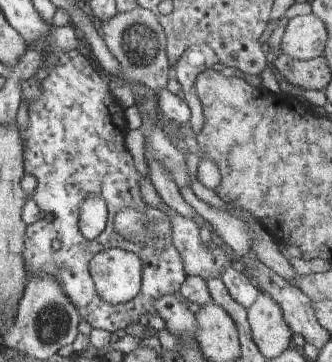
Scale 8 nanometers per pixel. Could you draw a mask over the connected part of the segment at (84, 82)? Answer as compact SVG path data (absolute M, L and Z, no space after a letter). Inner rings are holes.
M78 50L60 52L57 58L50 56L46 66L50 68L50 74L42 82L42 96L32 102L30 126L26 130L22 130L21 133L25 145L25 172L36 178L37 188L34 190L32 199L42 215L42 218L28 225L26 231L25 258L26 270L29 271L28 280L34 280L34 276L42 276L42 274L54 276L60 282L60 286L64 288L64 292L68 294L68 298L74 302L74 306L77 306L82 319L86 320L92 329L118 332L122 328L140 323L140 316L153 311L157 306L158 298L179 292L182 285L185 284L188 274L184 262L182 262L182 255L178 252L178 247L174 246L173 226L170 217L163 209L152 208L150 204L146 204L146 200L142 198L142 190L140 190L142 176L138 172L138 168L134 166L134 158L128 154L125 145L126 134L130 130L128 122L126 122L126 112L118 104L118 100L114 98L111 87L108 86L106 80L100 78L100 73L94 70L94 66L88 62L88 58L82 56ZM94 194L99 194L106 202L106 208L109 208L109 219L106 230L98 238L88 240L80 228L80 208L82 208L84 200L88 196L94 196ZM126 208L136 208L136 210L144 208L148 216L152 214L154 218L158 218L156 224L160 234L162 234L158 238L158 250L152 248L152 244L150 244L150 248L142 248L140 244L136 244L136 248L132 248L132 244L128 240L124 240L124 237L120 238L114 218L116 218L117 211L126 210ZM56 240L61 243L58 250L54 250ZM110 248L132 251L143 260L144 265L148 264L148 266L144 266L142 272L143 280L140 294L120 305L105 301L100 296L90 272L92 258L96 254L100 254L102 250L110 250Z

